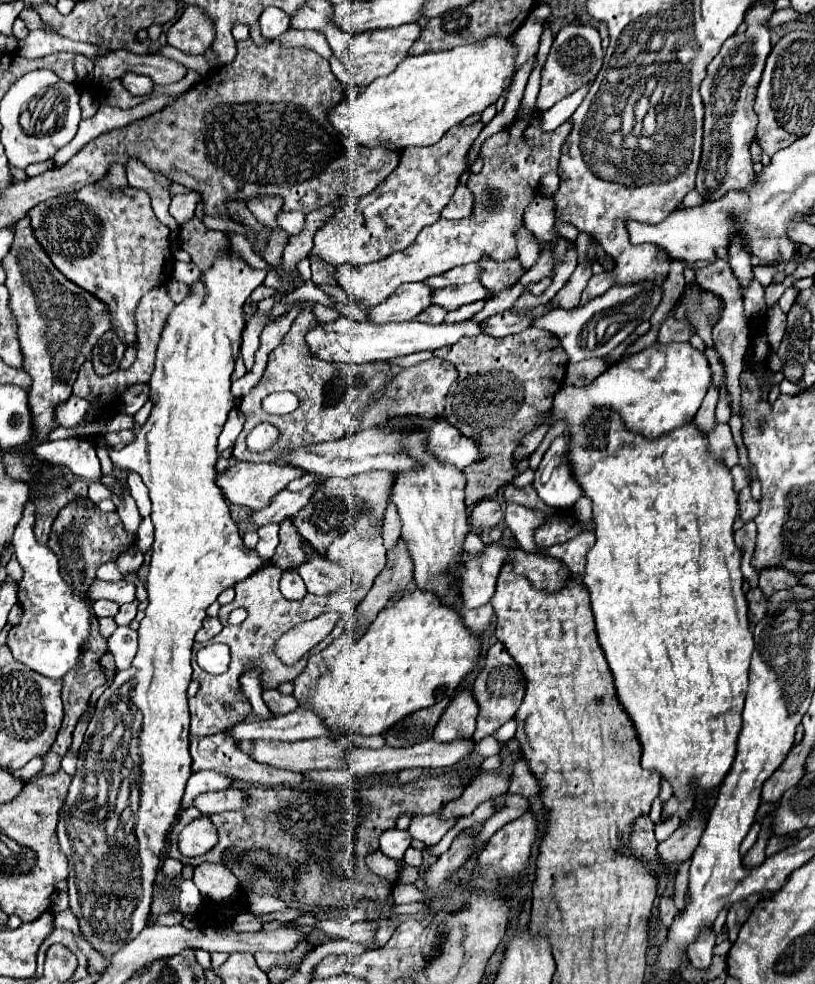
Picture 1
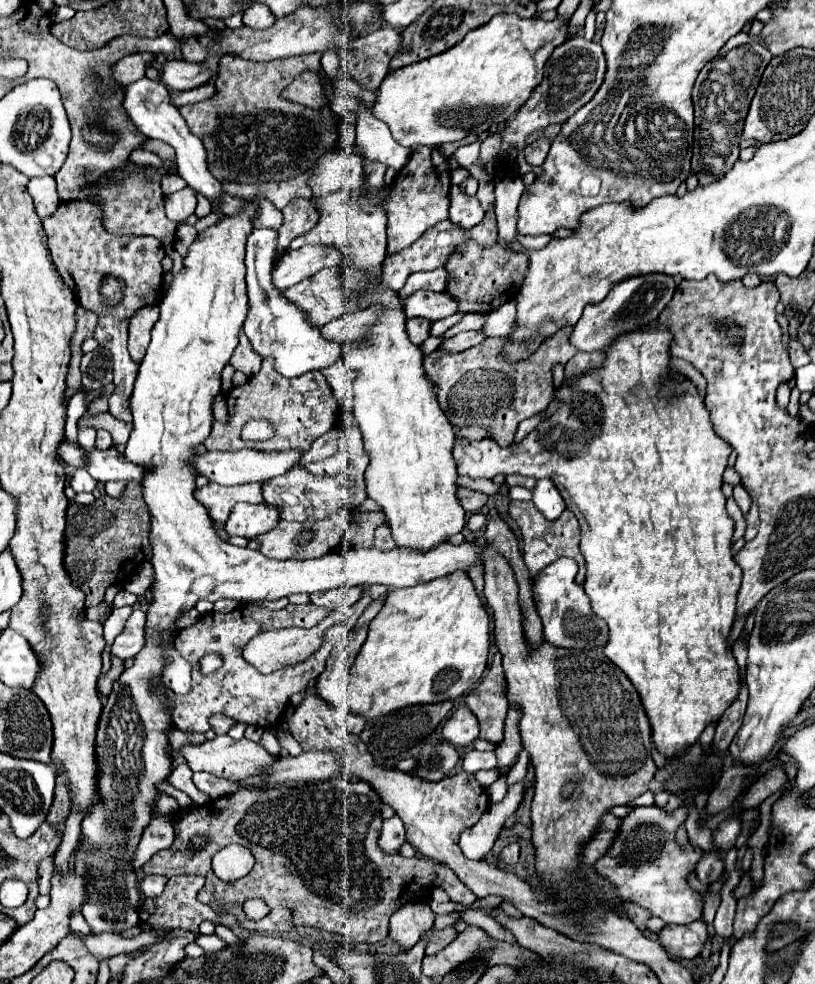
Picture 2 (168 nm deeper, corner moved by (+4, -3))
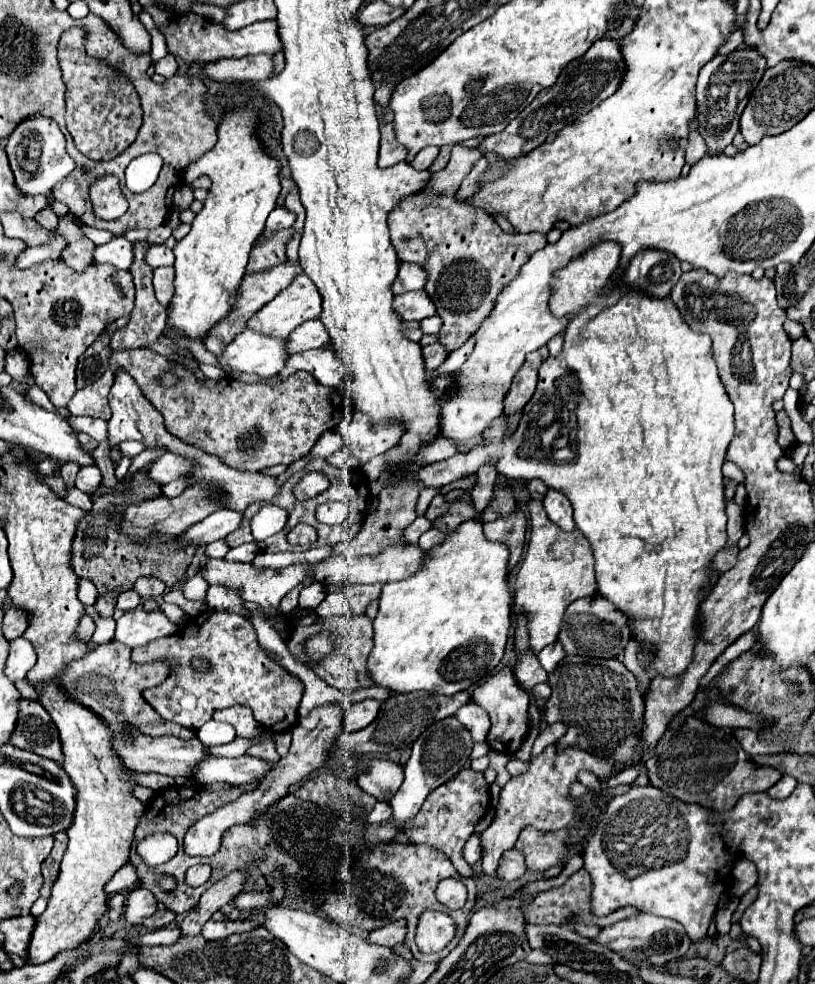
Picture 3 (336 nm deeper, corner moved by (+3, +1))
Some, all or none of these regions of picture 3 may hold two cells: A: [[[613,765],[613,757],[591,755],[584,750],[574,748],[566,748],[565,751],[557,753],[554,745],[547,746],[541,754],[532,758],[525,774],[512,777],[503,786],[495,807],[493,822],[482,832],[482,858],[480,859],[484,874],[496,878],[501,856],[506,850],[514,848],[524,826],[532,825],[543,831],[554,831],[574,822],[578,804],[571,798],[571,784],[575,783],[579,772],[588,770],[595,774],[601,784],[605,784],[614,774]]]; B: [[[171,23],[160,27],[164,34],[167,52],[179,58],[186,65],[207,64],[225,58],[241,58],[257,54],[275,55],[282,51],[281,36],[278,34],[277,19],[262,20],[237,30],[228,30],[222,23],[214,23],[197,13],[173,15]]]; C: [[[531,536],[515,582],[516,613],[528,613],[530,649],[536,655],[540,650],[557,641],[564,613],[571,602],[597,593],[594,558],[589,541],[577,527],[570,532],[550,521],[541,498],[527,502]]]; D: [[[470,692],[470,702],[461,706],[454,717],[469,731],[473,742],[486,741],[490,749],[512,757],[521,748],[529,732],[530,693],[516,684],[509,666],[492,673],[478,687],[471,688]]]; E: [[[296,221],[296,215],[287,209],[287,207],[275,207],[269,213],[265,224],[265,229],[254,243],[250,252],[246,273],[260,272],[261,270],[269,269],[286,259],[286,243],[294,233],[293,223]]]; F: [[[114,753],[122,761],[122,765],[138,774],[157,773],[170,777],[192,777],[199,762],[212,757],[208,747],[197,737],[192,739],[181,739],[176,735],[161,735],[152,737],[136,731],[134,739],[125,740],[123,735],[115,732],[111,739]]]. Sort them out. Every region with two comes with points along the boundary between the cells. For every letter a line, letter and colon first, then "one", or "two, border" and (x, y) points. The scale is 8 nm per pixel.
A: one
B: one
C: one
D: two, border (470, 701), (476, 703), (488, 716), (490, 726), (486, 734), (486, 740)
E: two, border (291, 228), (275, 231), (256, 243)
F: one

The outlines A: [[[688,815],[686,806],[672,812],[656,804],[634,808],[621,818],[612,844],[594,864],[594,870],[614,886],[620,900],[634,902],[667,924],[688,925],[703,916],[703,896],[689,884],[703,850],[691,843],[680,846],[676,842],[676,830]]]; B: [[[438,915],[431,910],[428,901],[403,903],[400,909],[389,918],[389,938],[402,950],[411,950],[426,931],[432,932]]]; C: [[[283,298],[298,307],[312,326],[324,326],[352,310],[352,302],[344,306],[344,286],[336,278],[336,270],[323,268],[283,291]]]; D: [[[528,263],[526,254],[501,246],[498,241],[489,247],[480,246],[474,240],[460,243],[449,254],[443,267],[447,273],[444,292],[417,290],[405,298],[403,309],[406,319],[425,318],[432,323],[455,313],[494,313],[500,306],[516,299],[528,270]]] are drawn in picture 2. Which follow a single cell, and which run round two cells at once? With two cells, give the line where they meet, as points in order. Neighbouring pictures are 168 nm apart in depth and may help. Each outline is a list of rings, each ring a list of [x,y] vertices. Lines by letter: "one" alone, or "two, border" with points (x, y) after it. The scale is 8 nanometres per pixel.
A: one
B: one
C: one
D: two, border (443, 292), (446, 292), (455, 300), (457, 312)

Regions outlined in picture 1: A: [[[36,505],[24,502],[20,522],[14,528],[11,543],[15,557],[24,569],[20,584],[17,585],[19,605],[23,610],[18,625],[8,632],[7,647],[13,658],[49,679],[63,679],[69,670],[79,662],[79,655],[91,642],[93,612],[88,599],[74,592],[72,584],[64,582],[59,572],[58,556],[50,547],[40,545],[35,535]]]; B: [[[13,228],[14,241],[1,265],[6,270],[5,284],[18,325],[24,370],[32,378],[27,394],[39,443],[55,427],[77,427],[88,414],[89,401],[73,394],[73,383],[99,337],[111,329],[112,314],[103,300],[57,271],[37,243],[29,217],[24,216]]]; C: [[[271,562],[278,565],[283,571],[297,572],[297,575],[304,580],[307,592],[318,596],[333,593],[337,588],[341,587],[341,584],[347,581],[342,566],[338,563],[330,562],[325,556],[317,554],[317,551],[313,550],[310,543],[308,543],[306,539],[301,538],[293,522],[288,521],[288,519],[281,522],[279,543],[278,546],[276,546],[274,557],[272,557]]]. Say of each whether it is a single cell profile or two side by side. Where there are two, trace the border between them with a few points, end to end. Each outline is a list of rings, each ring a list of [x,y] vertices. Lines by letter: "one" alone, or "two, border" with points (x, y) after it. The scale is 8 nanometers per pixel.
A: one
B: two, border (72, 394), (54, 408), (54, 421), (57, 425)
C: two, border (301, 538), (300, 548), (306, 558), (294, 570)

